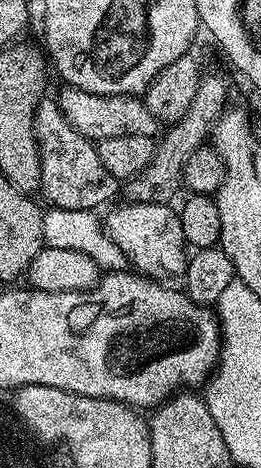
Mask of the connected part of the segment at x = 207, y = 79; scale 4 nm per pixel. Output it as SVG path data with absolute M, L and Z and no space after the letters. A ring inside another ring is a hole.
M204 74L197 85L197 94L193 96L193 105L189 113L177 123L170 124L167 131L155 144L155 156L151 158L151 164L134 179L130 180L130 198L132 200L147 203L167 203L175 190L180 190L183 182L183 166L187 164L187 157L192 155L197 148L204 146L212 134L215 120L224 110L227 99L227 79L223 75Z

